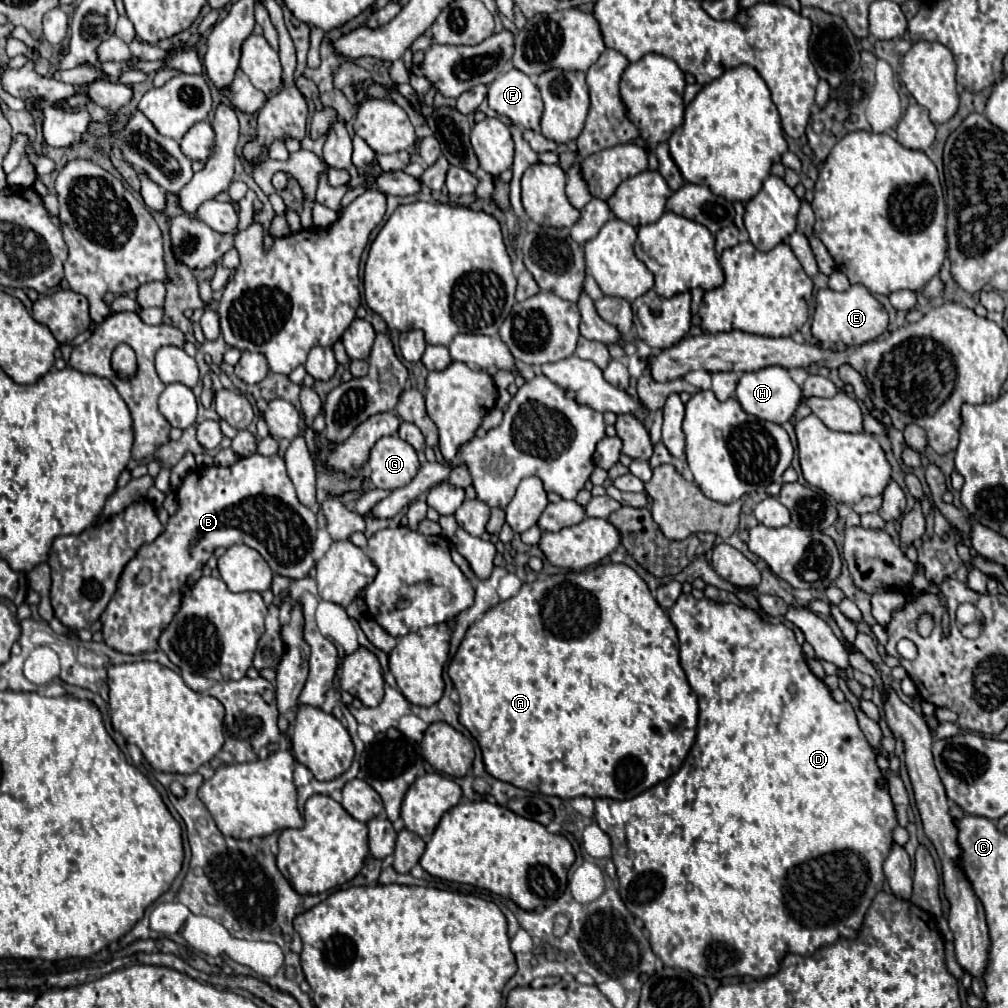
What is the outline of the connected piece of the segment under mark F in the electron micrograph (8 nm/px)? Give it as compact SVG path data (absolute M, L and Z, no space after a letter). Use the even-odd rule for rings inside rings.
M517 68L501 74L489 84L489 108L497 114L509 118L513 124L523 128L539 130L539 120L543 114L543 100L537 86L527 74Z

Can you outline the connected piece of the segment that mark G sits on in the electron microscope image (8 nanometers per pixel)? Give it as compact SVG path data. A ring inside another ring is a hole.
M385 436L377 440L369 454L371 482L375 488L397 490L413 480L419 470L417 452L399 436Z

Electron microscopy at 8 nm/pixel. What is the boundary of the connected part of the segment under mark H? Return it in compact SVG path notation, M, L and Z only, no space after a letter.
M767 366L757 372L745 372L737 384L737 400L741 408L761 420L785 424L801 404L801 388L793 382L789 372L781 366Z

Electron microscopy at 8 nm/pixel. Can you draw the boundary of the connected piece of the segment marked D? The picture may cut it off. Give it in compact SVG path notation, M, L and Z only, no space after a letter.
M681 594L679 600L675 602L673 608L669 608L669 618L673 622L673 626L677 628L677 634L679 634L679 644L681 644L681 666L687 674L687 680L693 688L693 692L697 694L699 698L699 724L697 724L697 738L695 738L695 744L691 748L691 752L687 754L683 766L673 774L669 776L667 780L655 784L653 788L641 792L639 796L631 798L631 800L613 800L613 798L597 798L595 800L595 822L599 824L599 828L611 838L611 844L613 844L613 862L617 866L617 878L619 878L619 894L621 894L621 900L625 902L625 906L629 908L629 912L633 912L633 916L641 918L643 920L643 926L645 930L649 932L649 944L653 948L653 954L661 958L661 962L665 966L671 966L671 968L681 968L681 970L687 970L687 972L693 972L695 976L699 978L731 978L731 976L753 976L753 978L765 978L765 976L773 976L777 974L779 970L779 964L783 960L783 956L787 952L793 952L793 954L801 954L801 956L811 956L815 950L827 946L827 944L833 944L837 938L855 938L857 936L857 930L859 926L863 924L863 916L873 900L873 896L881 890L883 882L885 882L885 872L883 872L883 862L893 846L893 838L891 838L891 830L897 826L897 818L895 818L895 810L893 810L893 804L891 804L891 798L889 798L889 792L887 790L881 790L877 786L877 780L879 780L879 766L875 762L875 754L871 750L871 746L867 744L859 724L857 724L857 716L853 716L853 706L849 702L835 702L831 698L831 692L829 688L823 684L823 680L819 680L807 666L805 658L801 658L801 646L797 644L795 640L795 634L789 626L785 624L769 624L769 622L763 622L759 618L759 614L751 608L745 608L745 606L737 606L737 604L725 604L725 602L715 602L715 600L709 600L709 598L703 598L703 600L695 600L691 594Z

